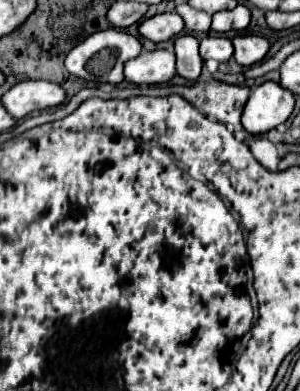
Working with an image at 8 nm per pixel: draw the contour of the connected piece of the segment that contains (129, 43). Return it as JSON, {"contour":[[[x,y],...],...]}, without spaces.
{"contour":[[[109,28],[103,32],[95,32],[89,38],[85,38],[81,44],[77,44],[67,54],[65,68],[69,70],[69,74],[83,78],[83,80],[103,80],[103,82],[117,84],[123,80],[123,62],[129,58],[135,58],[139,52],[141,52],[141,44],[135,36]]]}

